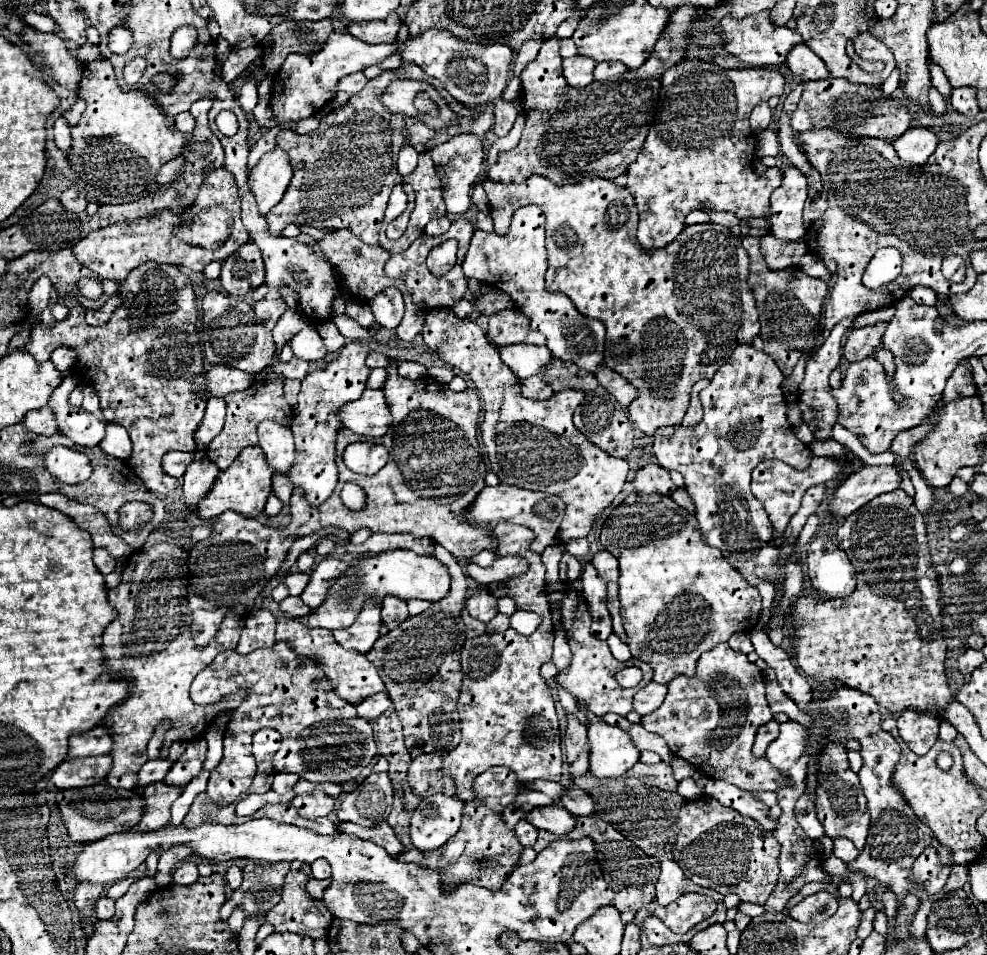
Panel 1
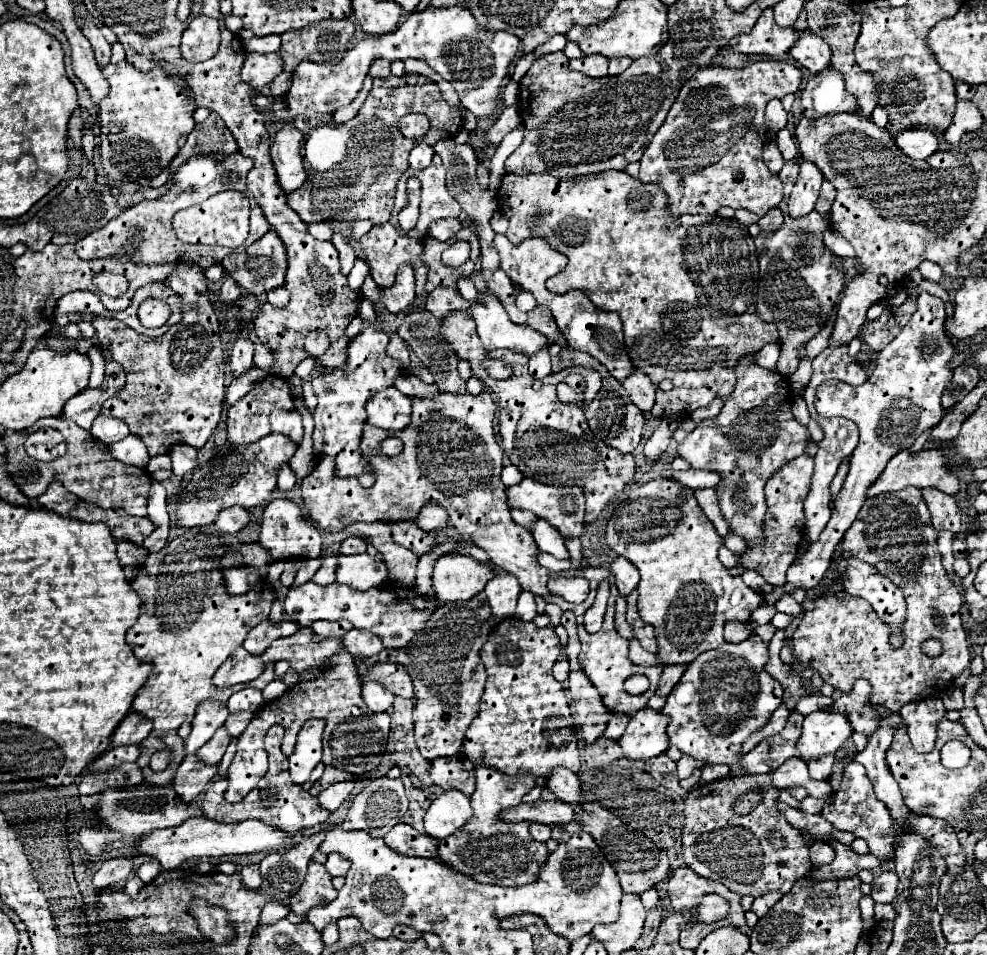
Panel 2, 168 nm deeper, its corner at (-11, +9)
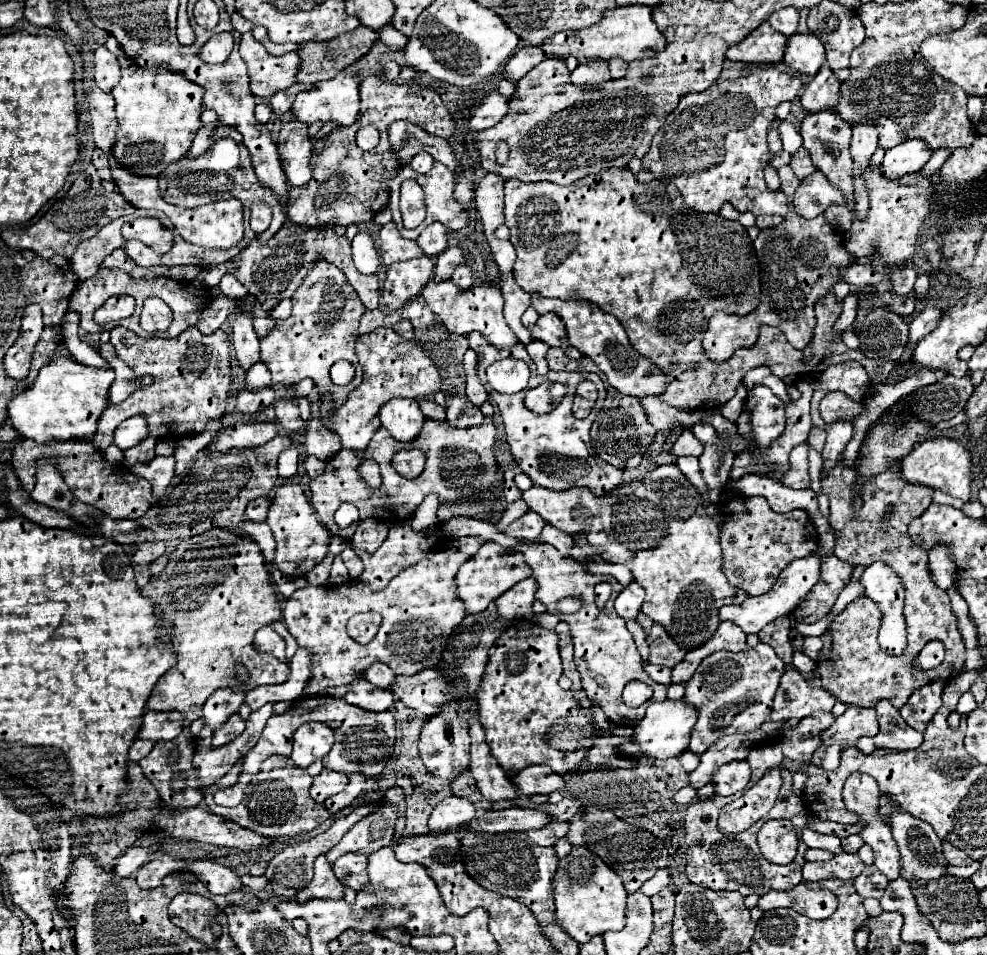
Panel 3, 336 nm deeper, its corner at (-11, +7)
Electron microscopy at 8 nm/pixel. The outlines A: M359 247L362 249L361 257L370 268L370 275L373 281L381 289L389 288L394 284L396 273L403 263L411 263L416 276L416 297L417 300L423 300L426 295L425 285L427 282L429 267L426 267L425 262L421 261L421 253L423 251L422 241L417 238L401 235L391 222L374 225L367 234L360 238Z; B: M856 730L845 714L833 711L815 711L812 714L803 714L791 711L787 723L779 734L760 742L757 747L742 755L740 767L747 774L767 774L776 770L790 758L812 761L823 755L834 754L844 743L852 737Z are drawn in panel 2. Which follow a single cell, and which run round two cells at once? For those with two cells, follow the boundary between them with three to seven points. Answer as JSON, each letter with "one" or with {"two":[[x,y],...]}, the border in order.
{"A":"one","B":{"two":[[805,716],[801,722],[801,733],[795,744],[799,757]]}}

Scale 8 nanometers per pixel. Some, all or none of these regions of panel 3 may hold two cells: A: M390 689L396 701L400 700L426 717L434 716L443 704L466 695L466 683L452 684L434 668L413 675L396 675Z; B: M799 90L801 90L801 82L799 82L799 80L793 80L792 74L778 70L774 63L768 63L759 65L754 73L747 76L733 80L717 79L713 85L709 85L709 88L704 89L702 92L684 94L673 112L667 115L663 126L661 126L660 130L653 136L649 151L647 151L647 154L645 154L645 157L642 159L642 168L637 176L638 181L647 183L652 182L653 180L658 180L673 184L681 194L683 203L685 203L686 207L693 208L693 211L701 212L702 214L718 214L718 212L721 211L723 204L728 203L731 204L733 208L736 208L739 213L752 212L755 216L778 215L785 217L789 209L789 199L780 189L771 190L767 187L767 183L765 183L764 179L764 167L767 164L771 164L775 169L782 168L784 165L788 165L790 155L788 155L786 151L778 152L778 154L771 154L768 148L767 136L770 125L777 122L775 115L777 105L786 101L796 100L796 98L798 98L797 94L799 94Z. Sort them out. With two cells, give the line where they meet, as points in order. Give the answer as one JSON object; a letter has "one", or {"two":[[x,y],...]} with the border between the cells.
{"A":"one","B":"one"}

